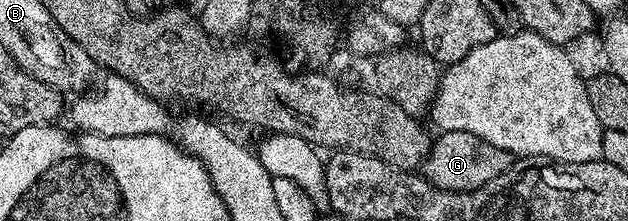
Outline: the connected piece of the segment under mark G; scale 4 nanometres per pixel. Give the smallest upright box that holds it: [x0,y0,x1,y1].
[423,131,513,193]

